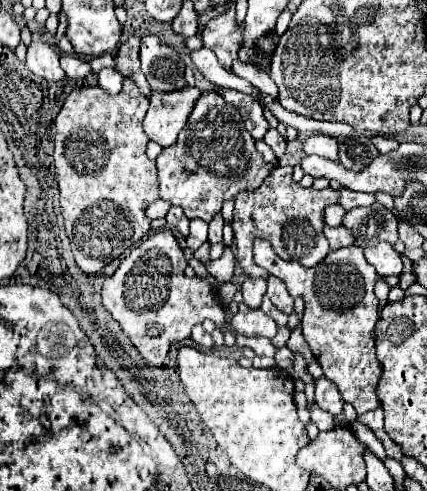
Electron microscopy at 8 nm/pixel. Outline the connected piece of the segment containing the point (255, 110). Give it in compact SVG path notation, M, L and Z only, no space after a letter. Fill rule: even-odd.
M219 89L219 93L223 97L229 99L229 103L237 105L241 109L241 115L243 115L243 121L245 121L245 127L247 131L251 133L251 137L257 141L257 139L263 139L263 135L267 133L269 129L269 123L267 119L263 117L263 107L261 103L253 97L253 95L245 95L245 93L239 93L239 91L233 91L233 89Z

